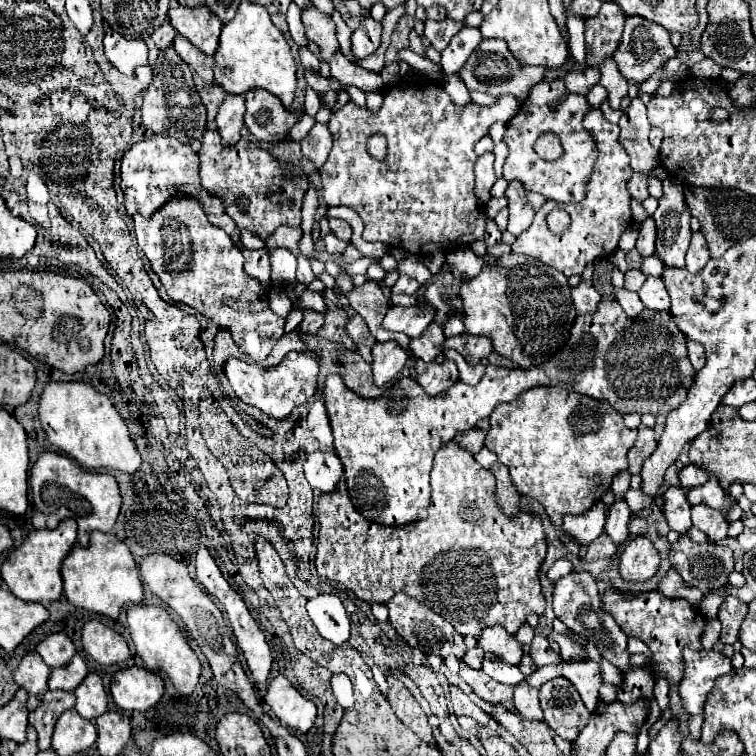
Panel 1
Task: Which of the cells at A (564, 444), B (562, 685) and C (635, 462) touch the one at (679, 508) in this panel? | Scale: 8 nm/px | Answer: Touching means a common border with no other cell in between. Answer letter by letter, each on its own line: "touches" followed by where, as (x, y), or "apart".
A: apart
B: apart
C: apart

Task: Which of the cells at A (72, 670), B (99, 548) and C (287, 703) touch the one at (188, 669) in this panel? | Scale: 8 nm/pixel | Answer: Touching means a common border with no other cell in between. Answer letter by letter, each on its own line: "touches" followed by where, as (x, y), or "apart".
A: apart
B: touches (134, 603)
C: apart

